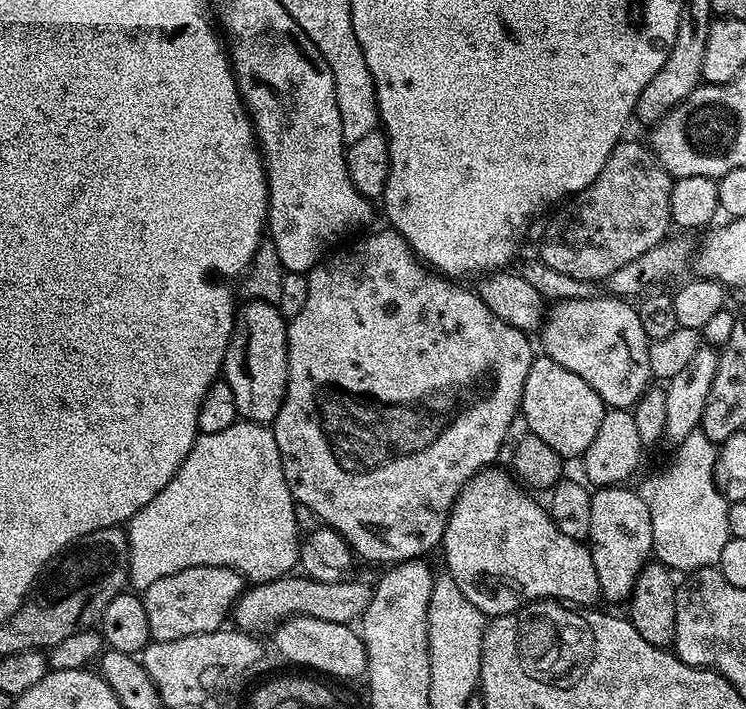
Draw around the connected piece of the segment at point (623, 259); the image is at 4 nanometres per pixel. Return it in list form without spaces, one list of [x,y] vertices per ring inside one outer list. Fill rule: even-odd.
[[[625,138],[616,144],[610,158],[606,158],[606,166],[602,166],[602,174],[598,174],[598,178],[594,178],[588,188],[571,197],[559,209],[561,212],[549,222],[538,256],[546,266],[550,266],[550,270],[558,270],[570,278],[604,282],[610,274],[614,274],[614,270],[622,270],[622,266],[634,262],[669,235],[668,228],[673,227],[670,218],[673,177],[668,175],[668,171],[641,141],[640,144],[631,138]]]

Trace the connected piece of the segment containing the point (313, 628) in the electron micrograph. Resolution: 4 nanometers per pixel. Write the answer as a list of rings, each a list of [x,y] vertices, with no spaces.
[[[291,616],[283,619],[275,625],[272,640],[276,643],[276,648],[280,651],[280,656],[284,660],[289,660],[292,664],[301,664],[301,669],[313,668],[313,673],[322,674],[325,672],[328,676],[337,676],[340,680],[352,680],[355,676],[363,677],[368,670],[368,655],[364,649],[364,642],[361,633],[355,627],[339,624],[338,622],[323,621],[321,618],[308,616]]]

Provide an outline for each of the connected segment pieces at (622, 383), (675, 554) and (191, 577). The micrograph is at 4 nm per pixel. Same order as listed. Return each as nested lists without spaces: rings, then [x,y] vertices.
[[[611,294],[555,301],[547,309],[538,337],[543,355],[578,374],[582,382],[590,382],[605,406],[631,410],[649,388],[653,375],[648,335],[642,330],[639,311],[628,304],[627,299]]]
[[[702,430],[688,435],[675,449],[676,457],[672,465],[664,472],[664,477],[656,484],[656,489],[650,495],[650,526],[652,527],[652,550],[655,559],[664,564],[669,570],[677,573],[691,574],[698,568],[711,568],[719,565],[720,555],[728,534],[728,505],[729,501],[716,487],[716,453],[718,446]]]
[[[194,566],[190,570],[178,570],[178,574],[170,574],[170,578],[158,578],[154,586],[142,592],[152,640],[173,640],[190,634],[217,632],[233,615],[236,601],[245,589],[244,577],[232,568],[218,566]]]

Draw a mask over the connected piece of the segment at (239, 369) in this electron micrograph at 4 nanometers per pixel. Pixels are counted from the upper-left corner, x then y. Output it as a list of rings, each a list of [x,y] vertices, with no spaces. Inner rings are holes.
[[[253,299],[247,303],[241,303],[236,313],[222,378],[234,390],[239,419],[271,425],[288,389],[288,321],[275,304]]]

